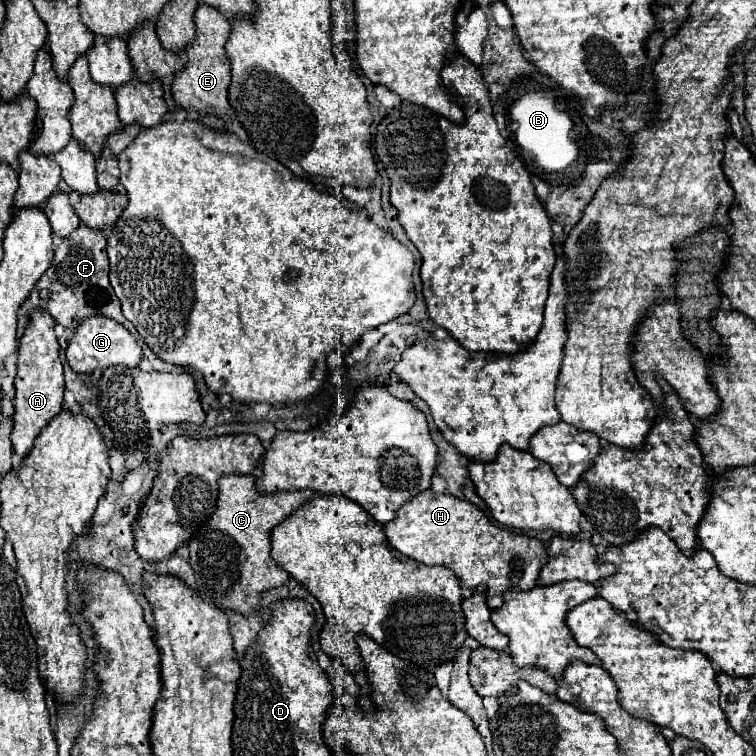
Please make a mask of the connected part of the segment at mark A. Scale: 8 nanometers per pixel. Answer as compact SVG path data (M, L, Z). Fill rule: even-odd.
M31 313L31 321L19 341L19 365L15 377L15 427L11 441L17 455L29 455L41 429L63 409L63 393L63 363L55 337L55 321L51 321L47 313Z

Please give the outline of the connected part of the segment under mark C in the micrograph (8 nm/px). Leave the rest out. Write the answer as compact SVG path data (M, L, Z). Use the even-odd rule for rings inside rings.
M225 475L219 479L219 501L217 511L213 517L199 529L199 533L189 541L189 565L195 571L197 579L197 593L213 601L219 609L231 609L235 613L241 613L245 617L255 615L261 609L261 593L269 591L273 587L281 587L289 581L289 575L271 559L271 529L283 523L289 515L293 515L299 505L309 503L315 497L313 491L291 491L291 493L277 493L271 497L263 497L255 489L255 477L253 475Z

